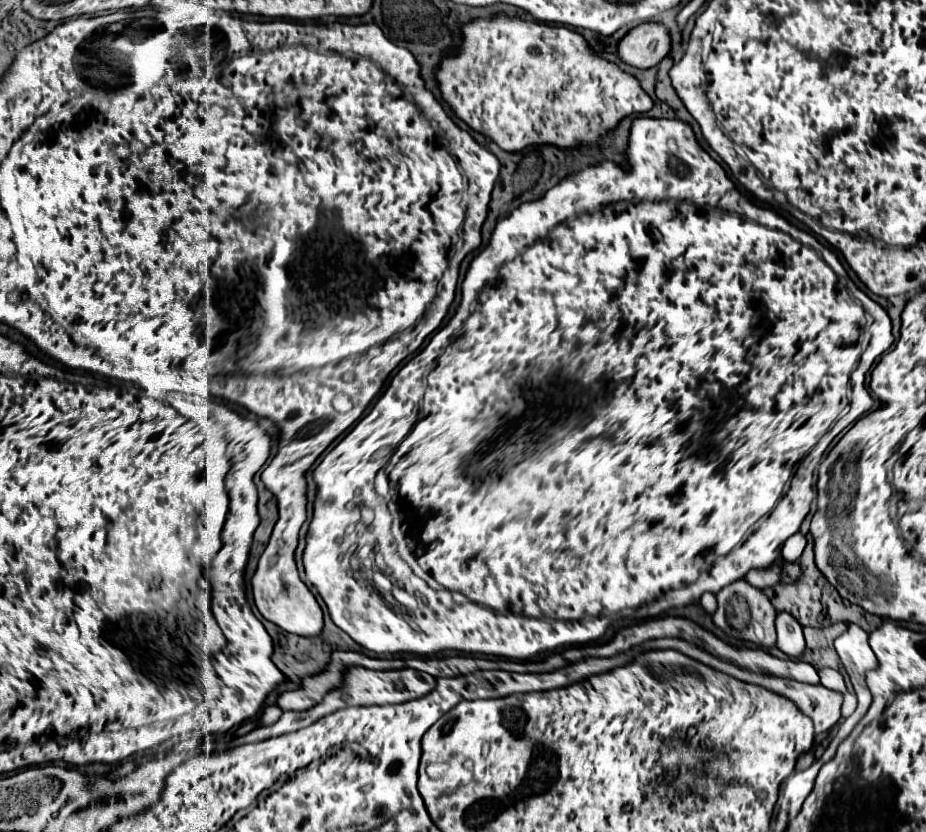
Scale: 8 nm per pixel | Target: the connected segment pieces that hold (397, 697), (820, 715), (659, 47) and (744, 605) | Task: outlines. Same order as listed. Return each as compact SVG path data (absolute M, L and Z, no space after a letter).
M350 668L346 670L346 678L344 684L338 690L332 690L318 706L306 710L306 712L284 712L282 718L272 724L272 726L264 726L264 728L256 728L252 732L248 732L246 736L234 738L234 742L230 746L240 746L240 744L252 744L252 742L262 742L274 736L282 736L288 732L296 732L300 728L306 728L310 724L314 724L316 720L320 720L326 714L332 714L336 710L348 708L348 706L386 706L386 704L402 704L408 700L416 700L422 698L426 694L430 694L436 688L436 678L414 670L414 668L402 668L402 670L386 670L386 672L376 672L376 670L368 670L368 668Z
M758 674L758 686L792 700L808 718L814 720L816 736L830 730L840 720L840 706L842 706L840 692L832 692L820 684L810 686L794 680L770 678L764 674Z
M646 22L632 28L618 42L618 58L628 66L646 70L670 52L670 36L662 24Z
M738 580L720 590L716 598L718 598L718 610L712 614L712 620L728 638L750 642L760 648L770 648L776 644L776 630L774 630L776 612L770 600L758 588L746 584L744 580Z

